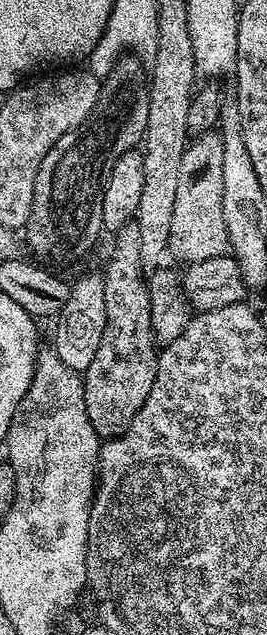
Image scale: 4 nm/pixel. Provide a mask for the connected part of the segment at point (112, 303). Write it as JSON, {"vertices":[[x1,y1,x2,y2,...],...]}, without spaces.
{"vertices":[[135,225,119,227,111,239,112,256,102,270,105,328,90,367,82,373,86,413,101,440,122,434,150,395,158,354,158,344,150,325,150,297,146,271,140,262,138,229]]}

